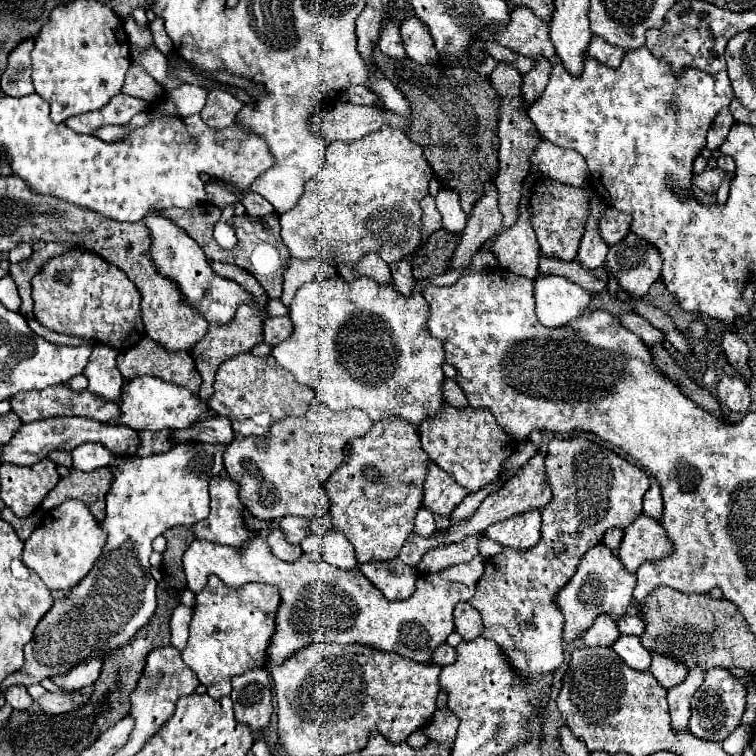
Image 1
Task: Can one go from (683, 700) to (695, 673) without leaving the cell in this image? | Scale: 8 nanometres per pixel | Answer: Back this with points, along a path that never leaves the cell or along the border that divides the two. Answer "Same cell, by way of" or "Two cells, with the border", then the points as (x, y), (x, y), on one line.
Same cell, by way of (688, 687)

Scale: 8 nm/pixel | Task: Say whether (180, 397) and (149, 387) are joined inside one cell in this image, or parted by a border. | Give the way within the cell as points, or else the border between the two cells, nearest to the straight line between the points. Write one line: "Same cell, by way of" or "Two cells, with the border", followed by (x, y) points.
Same cell, by way of (164, 394)

